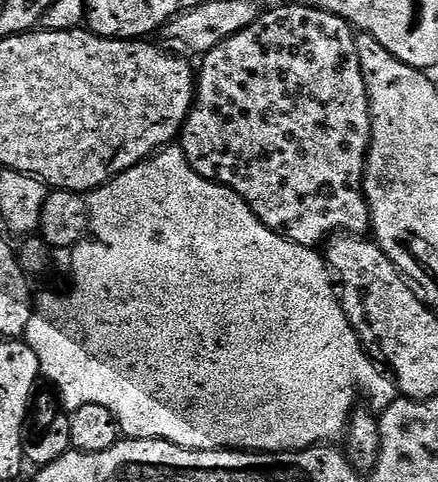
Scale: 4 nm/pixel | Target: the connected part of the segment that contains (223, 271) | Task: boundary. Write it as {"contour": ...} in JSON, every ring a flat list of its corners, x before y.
{"contour":[[171,144,159,149,157,153,147,158,139,166,128,168,122,174,117,174,112,181,105,182,98,189,89,191,86,211,90,217,88,233,86,237,81,238,77,242,68,254,68,257,70,257,70,291,67,294,60,295,59,298,54,294,42,294,39,298,37,295,30,311,28,328,24,335,24,341,30,345,32,352,36,352,36,360,38,361,41,377,43,379,47,378,58,389,58,394,62,397,63,407,61,406,61,409,63,411,73,412,84,408,84,404,100,404,100,408,108,408,108,412,112,412,112,416,118,422,119,431,125,437,143,438,144,440,164,440,168,444,176,444,185,450,216,450,225,448,228,450,245,450,247,452,297,452,299,450,308,450,311,446,329,443,331,440,334,440,330,438,336,437,337,434,338,438,346,430,351,414,359,405,358,394,363,394,371,402,369,405,378,412,387,410,400,396,398,387,394,385,393,381,385,373,382,375,374,367,376,365,375,359,366,353,366,350,362,347,362,341,356,336,356,332,348,320,348,316,342,311,342,304,338,300,338,292,335,283,332,281,330,268,327,266,323,255,317,249,290,242,284,236,269,230,252,212,252,208,248,208,248,204,244,199,236,196,236,192,232,192,227,186,219,186,217,182,210,182,196,173,188,164,181,145]]}

